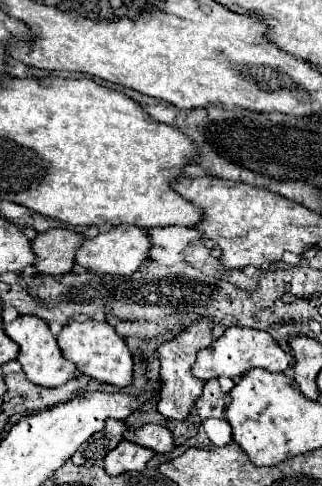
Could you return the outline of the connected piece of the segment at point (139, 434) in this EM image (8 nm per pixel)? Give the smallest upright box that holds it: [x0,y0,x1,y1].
[123,423,175,453]

